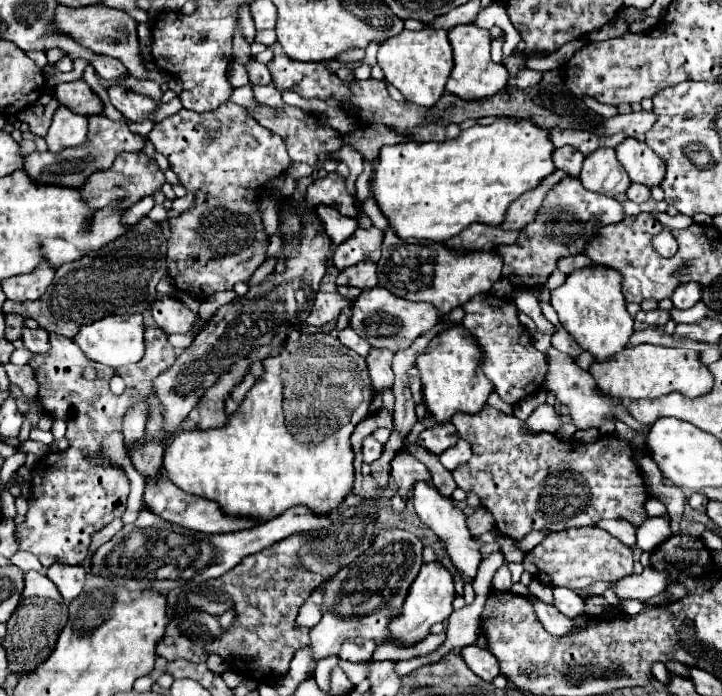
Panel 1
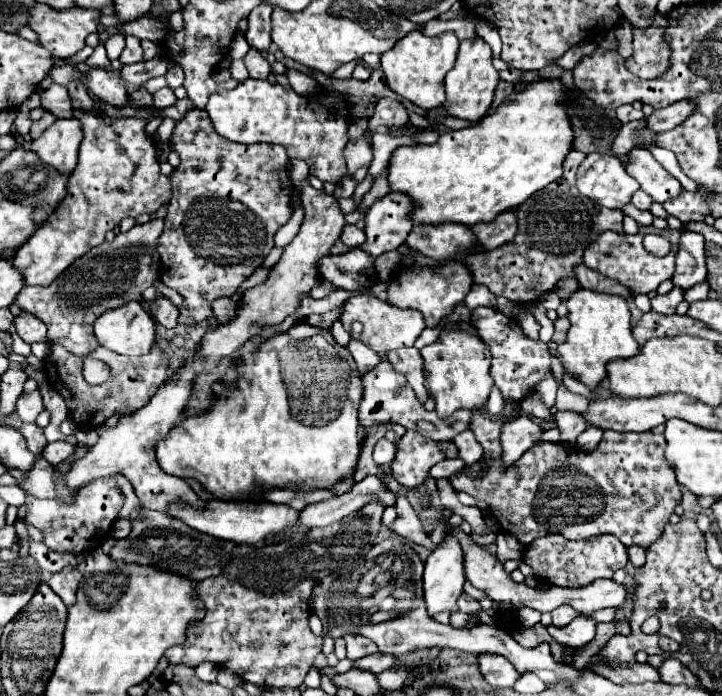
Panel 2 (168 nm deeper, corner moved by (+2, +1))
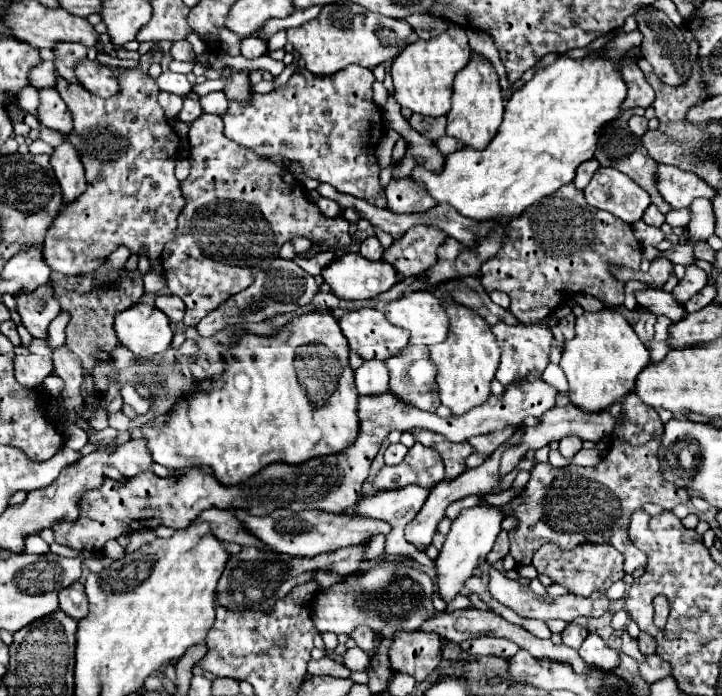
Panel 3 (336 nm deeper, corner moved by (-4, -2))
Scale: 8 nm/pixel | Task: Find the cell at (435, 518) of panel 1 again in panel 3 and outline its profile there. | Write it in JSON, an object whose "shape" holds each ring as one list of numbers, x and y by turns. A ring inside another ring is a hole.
{"shape":[[490,570,490,582,488,582,488,588,490,588,490,594,494,600,498,600,502,606,514,610,518,616,522,618,534,618,534,620,550,620,550,618,558,618,558,620,566,620,566,622,572,622,574,618,580,618,580,616,586,616,586,618,600,618,608,606,610,606,610,600,606,598,606,594,592,594,590,598,578,598,576,594,566,594,566,596,556,596,556,598,550,598,550,596,536,596,528,586,522,586,514,580,508,580,504,576,504,572,498,572,498,570]]}

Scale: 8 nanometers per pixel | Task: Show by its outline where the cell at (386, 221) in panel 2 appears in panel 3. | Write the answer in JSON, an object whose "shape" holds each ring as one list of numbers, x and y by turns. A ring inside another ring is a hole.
{"shape":[[392,178,386,186,386,198,388,198,388,210,392,212,426,212,432,206,436,206,436,200,426,192,426,186,420,182,414,182,412,178,396,180]]}

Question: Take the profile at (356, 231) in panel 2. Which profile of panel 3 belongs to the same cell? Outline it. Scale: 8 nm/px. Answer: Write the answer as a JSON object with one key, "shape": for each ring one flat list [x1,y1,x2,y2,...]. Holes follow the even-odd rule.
{"shape":[[366,238,364,242,362,242,362,246,360,246,360,254,364,256,364,258,368,258,368,260,380,260,382,258,382,246,380,246,380,242,378,242,378,238]]}

